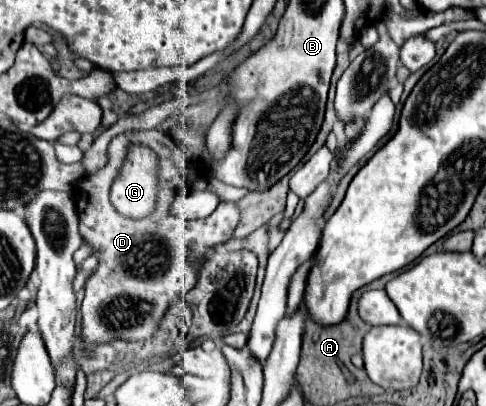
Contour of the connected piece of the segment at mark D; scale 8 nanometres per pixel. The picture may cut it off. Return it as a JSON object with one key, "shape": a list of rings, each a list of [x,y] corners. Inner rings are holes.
{"shape":[[[148,129],[114,137],[110,143],[108,165],[98,171],[98,175],[84,177],[78,187],[76,205],[80,213],[80,235],[94,247],[94,253],[100,259],[98,271],[86,281],[86,297],[82,303],[82,339],[88,343],[106,343],[112,339],[134,341],[150,337],[168,305],[196,285],[196,273],[208,247],[228,241],[238,225],[238,209],[232,203],[220,203],[208,221],[180,223],[180,219],[174,219],[168,209],[184,181],[180,185],[168,185],[168,189],[158,189],[156,209],[148,217],[128,219],[116,213],[116,209],[110,205],[110,187],[122,167],[122,161],[126,161],[128,145],[144,145],[156,153],[158,177],[164,177],[164,171],[168,171],[172,157],[168,159],[166,155],[160,155],[162,145],[156,143],[156,133],[160,131]],[[168,239],[172,239],[172,243],[180,241],[190,249],[188,263],[182,263],[178,255],[170,251]]]}

